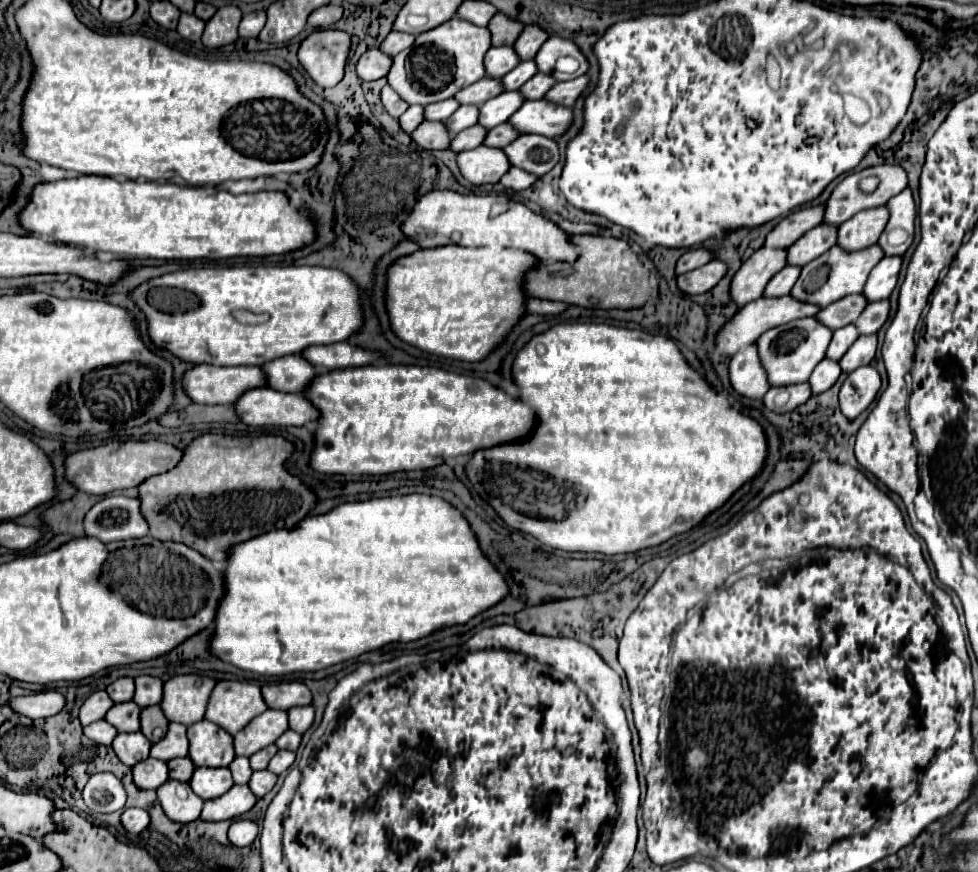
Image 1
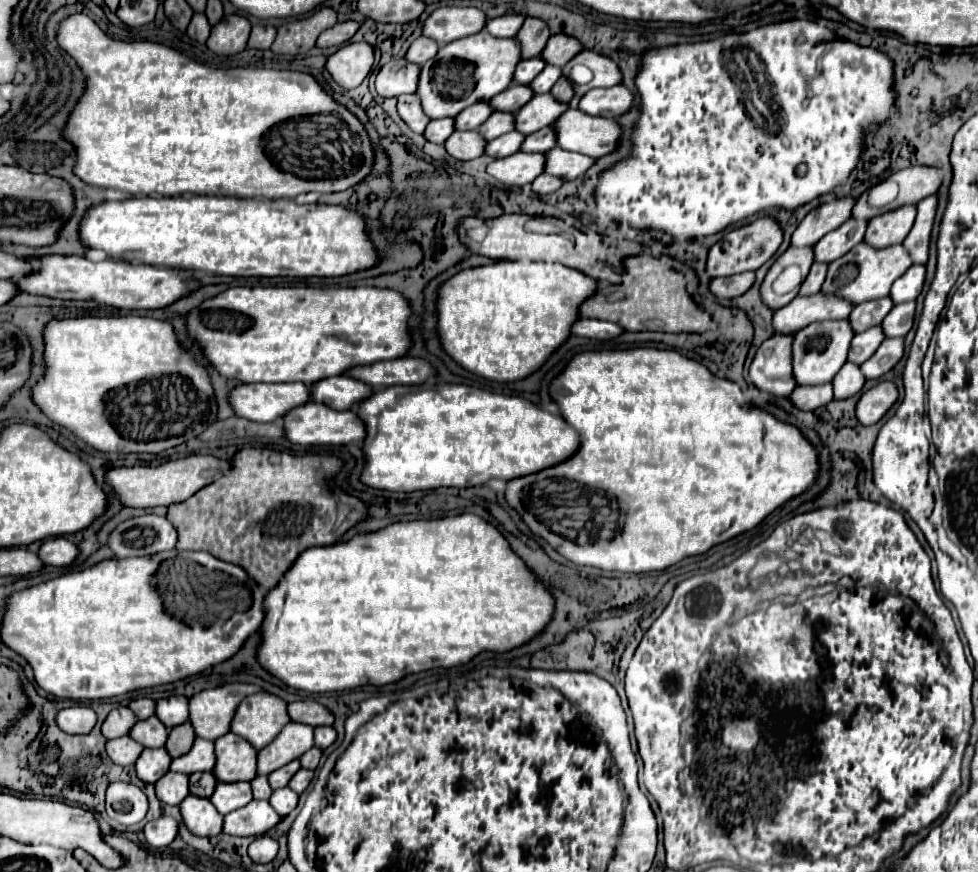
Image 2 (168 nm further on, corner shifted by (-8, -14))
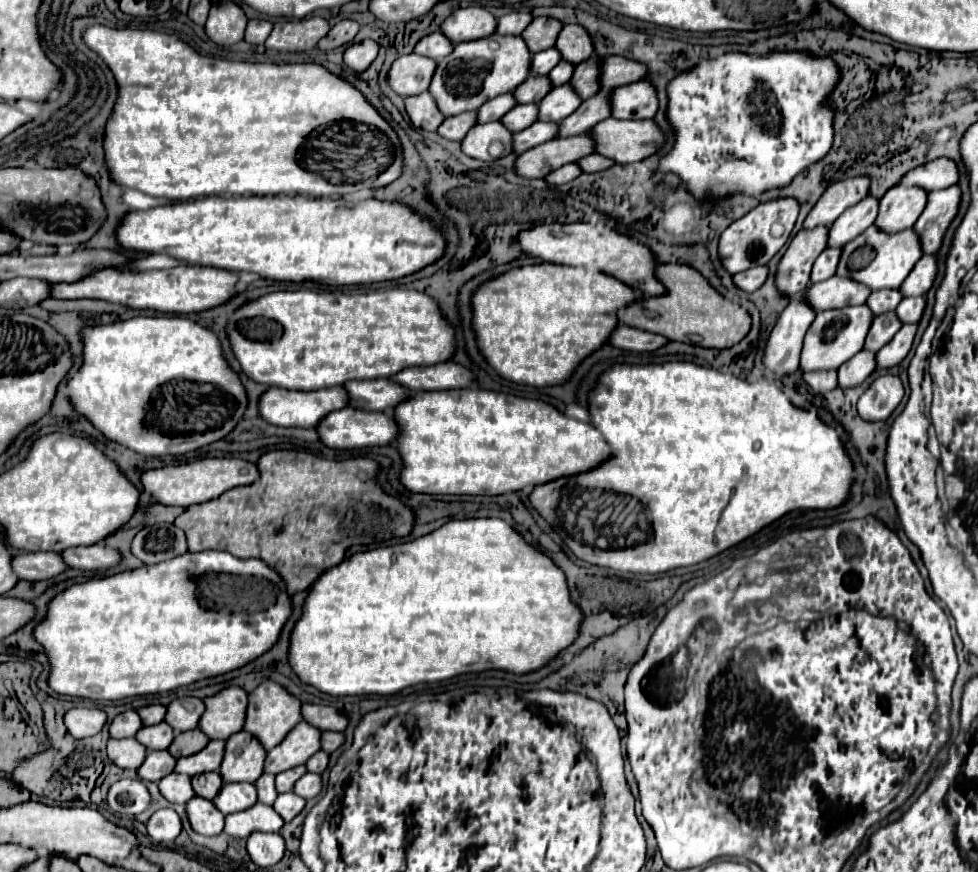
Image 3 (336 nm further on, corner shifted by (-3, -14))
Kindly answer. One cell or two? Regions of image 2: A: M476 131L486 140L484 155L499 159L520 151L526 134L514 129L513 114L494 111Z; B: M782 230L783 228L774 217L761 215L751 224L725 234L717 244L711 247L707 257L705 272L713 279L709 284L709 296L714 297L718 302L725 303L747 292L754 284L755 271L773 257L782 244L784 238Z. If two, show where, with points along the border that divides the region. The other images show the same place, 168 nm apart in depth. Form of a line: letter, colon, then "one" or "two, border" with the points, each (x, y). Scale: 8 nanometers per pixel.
A: two, border (513, 130), (499, 135), (486, 141)
B: two, border (754, 271), (747, 270), (732, 275), (712, 278)

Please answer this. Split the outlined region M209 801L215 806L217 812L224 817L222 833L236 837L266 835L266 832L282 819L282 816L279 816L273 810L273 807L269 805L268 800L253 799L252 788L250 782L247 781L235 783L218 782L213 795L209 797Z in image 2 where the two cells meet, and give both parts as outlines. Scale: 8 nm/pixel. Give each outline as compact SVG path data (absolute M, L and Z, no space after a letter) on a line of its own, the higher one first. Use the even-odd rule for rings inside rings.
M239 781L235 783L218 782L213 795L209 797L211 804L215 806L217 812L223 817L229 812L234 812L238 808L243 808L253 799L250 782Z
M251 800L249 804L229 812L224 817L222 833L242 837L266 835L269 829L281 821L268 800Z

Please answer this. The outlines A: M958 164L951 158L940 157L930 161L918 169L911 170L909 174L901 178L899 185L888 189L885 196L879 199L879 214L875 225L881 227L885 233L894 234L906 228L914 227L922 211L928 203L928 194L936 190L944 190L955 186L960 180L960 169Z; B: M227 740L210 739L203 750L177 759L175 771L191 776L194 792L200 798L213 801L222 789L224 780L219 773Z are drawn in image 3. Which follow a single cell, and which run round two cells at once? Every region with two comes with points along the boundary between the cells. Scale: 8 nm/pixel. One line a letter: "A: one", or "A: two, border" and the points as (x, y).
A: two, border (899, 185), (921, 186), (928, 193)
B: two, border (218, 771), (206, 771), (191, 777)

